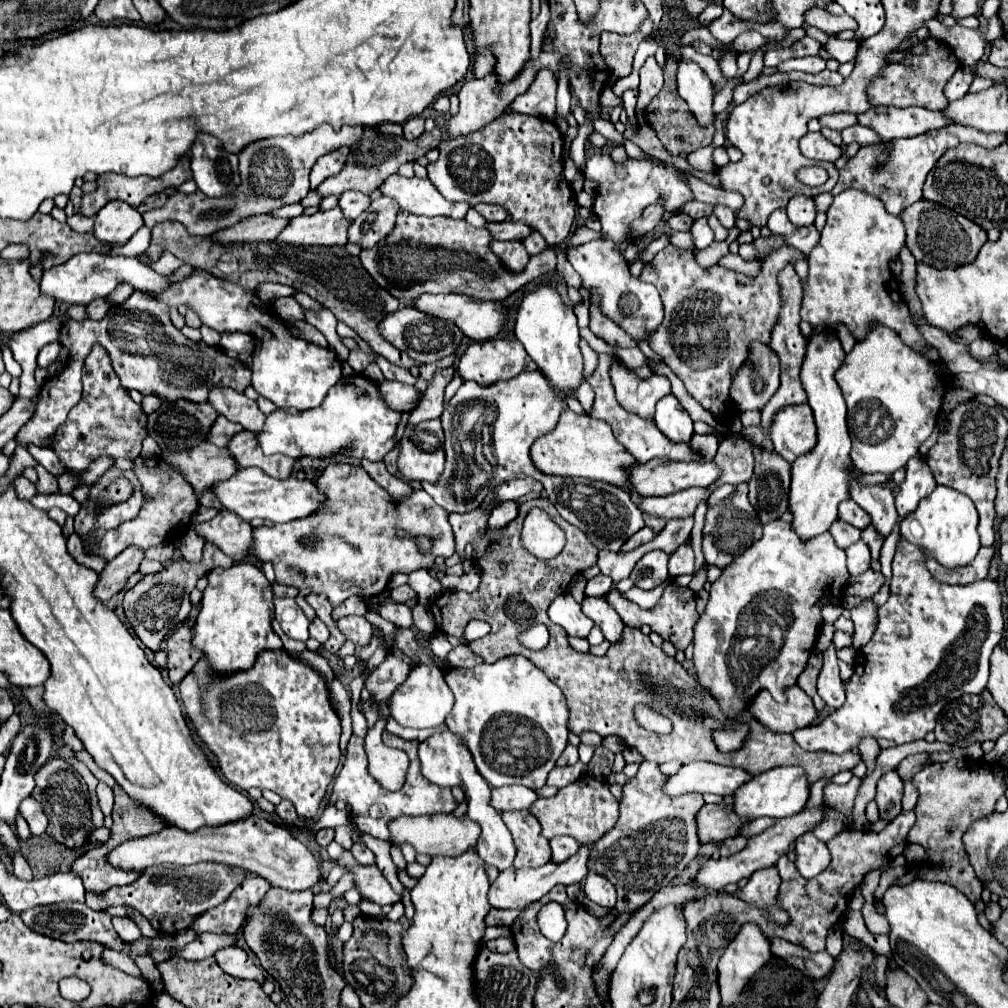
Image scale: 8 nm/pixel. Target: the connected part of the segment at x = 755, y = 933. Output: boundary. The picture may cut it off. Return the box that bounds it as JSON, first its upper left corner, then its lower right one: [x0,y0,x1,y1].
[717,924,773,1006]

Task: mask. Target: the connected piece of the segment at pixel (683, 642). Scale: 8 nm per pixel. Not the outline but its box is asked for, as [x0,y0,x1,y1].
[607,586,699,650]

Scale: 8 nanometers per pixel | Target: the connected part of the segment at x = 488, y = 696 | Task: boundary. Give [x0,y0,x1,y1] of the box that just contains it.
[441,656,569,790]

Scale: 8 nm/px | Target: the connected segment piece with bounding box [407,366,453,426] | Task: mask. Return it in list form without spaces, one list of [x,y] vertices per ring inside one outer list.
[[[453,366],[435,374],[433,382],[429,384],[429,390],[425,392],[425,400],[421,400],[417,410],[413,410],[409,414],[409,420],[407,420],[409,426],[415,426],[423,420],[441,416],[441,412],[443,412],[443,390],[445,390],[447,382],[451,380],[451,376],[453,376]]]

